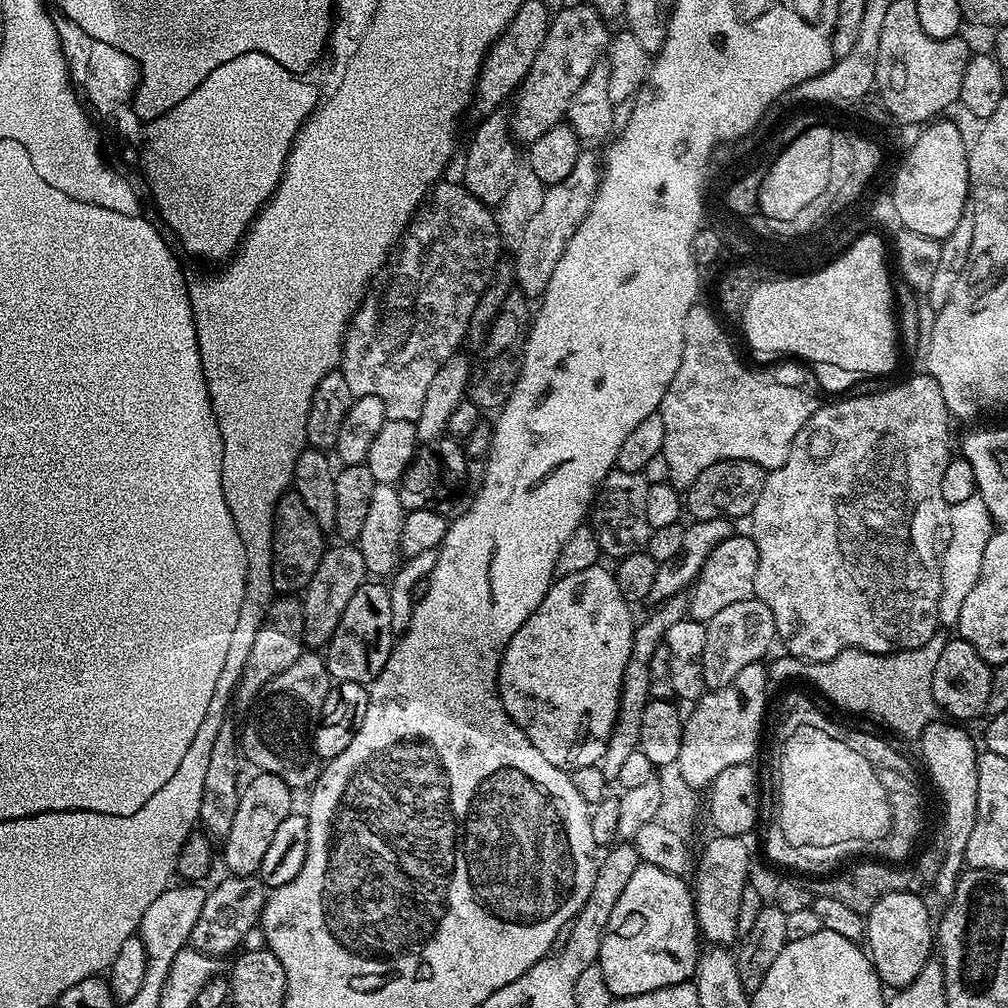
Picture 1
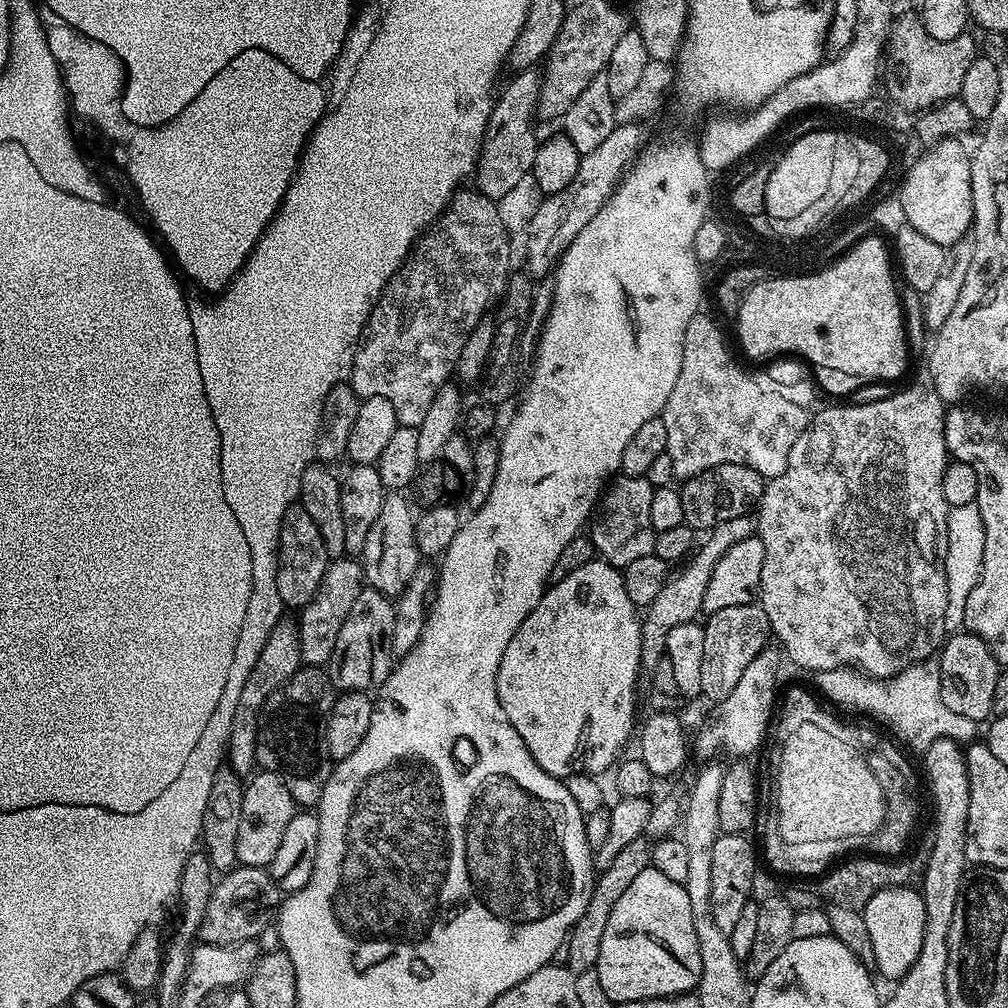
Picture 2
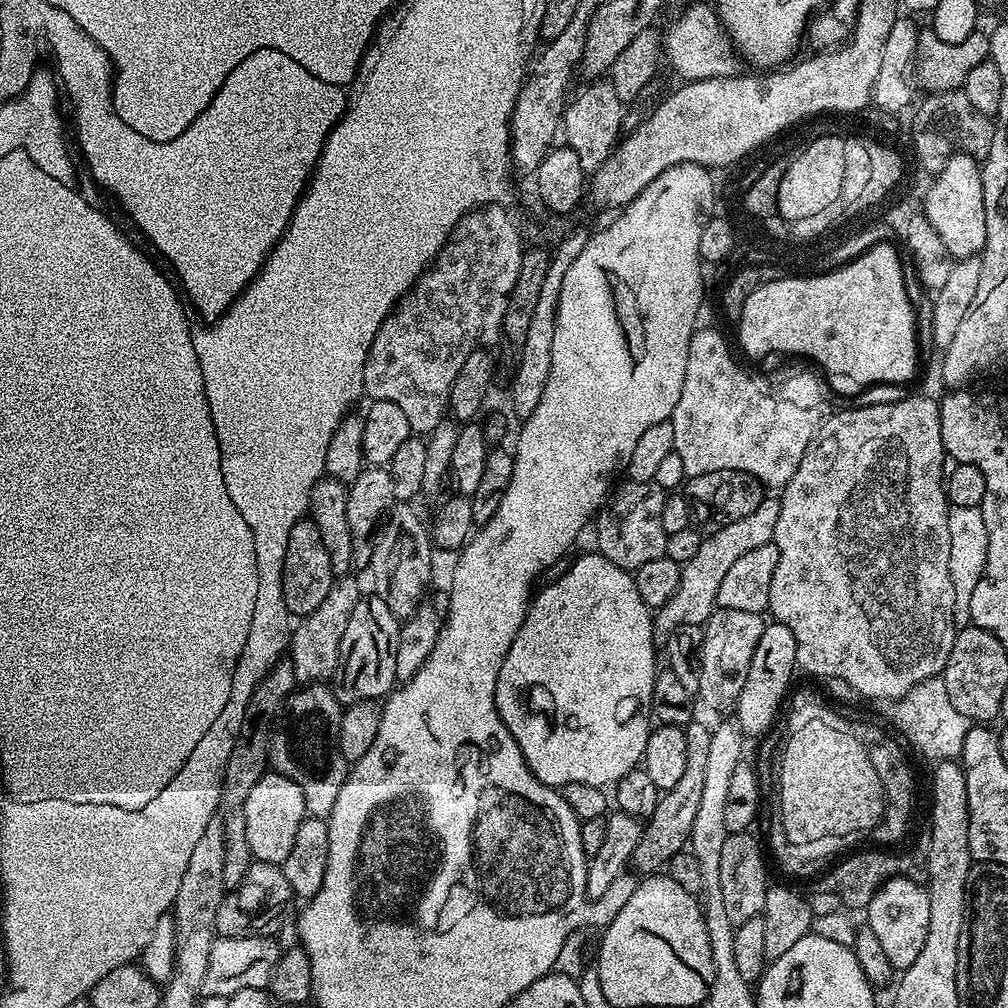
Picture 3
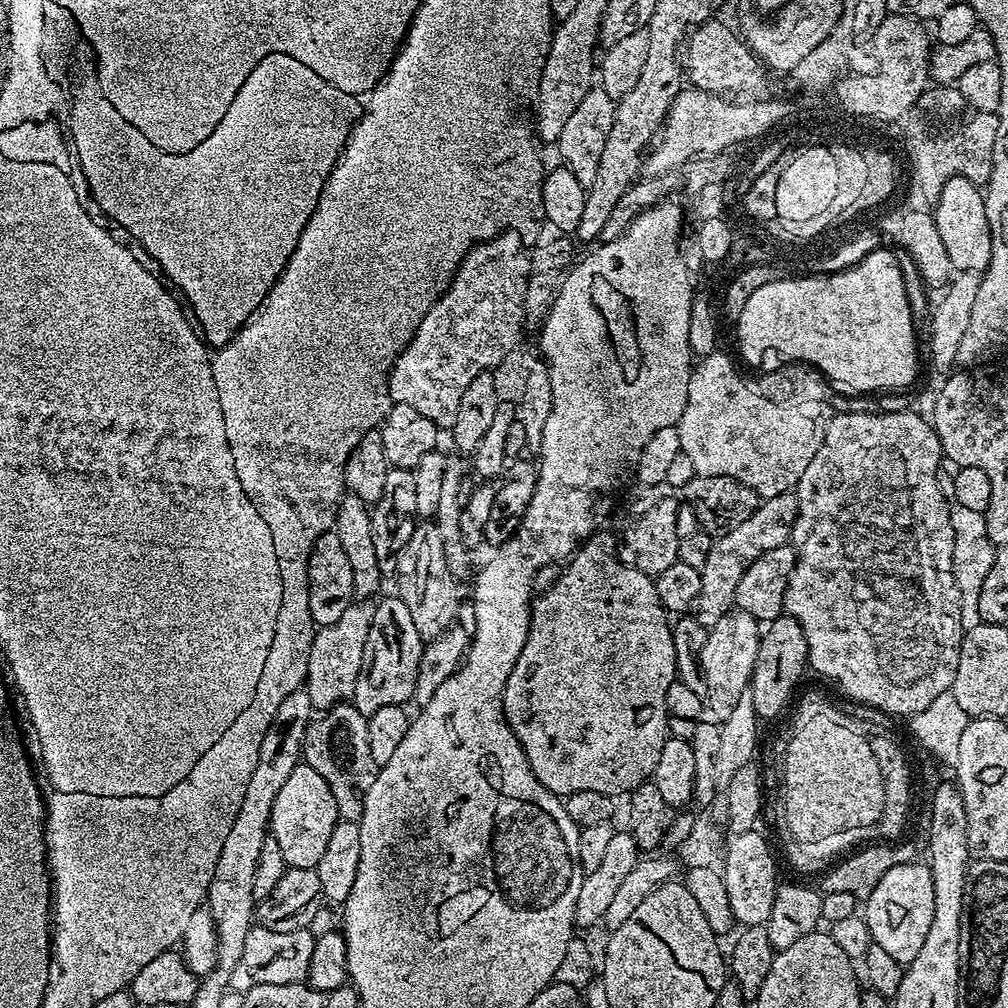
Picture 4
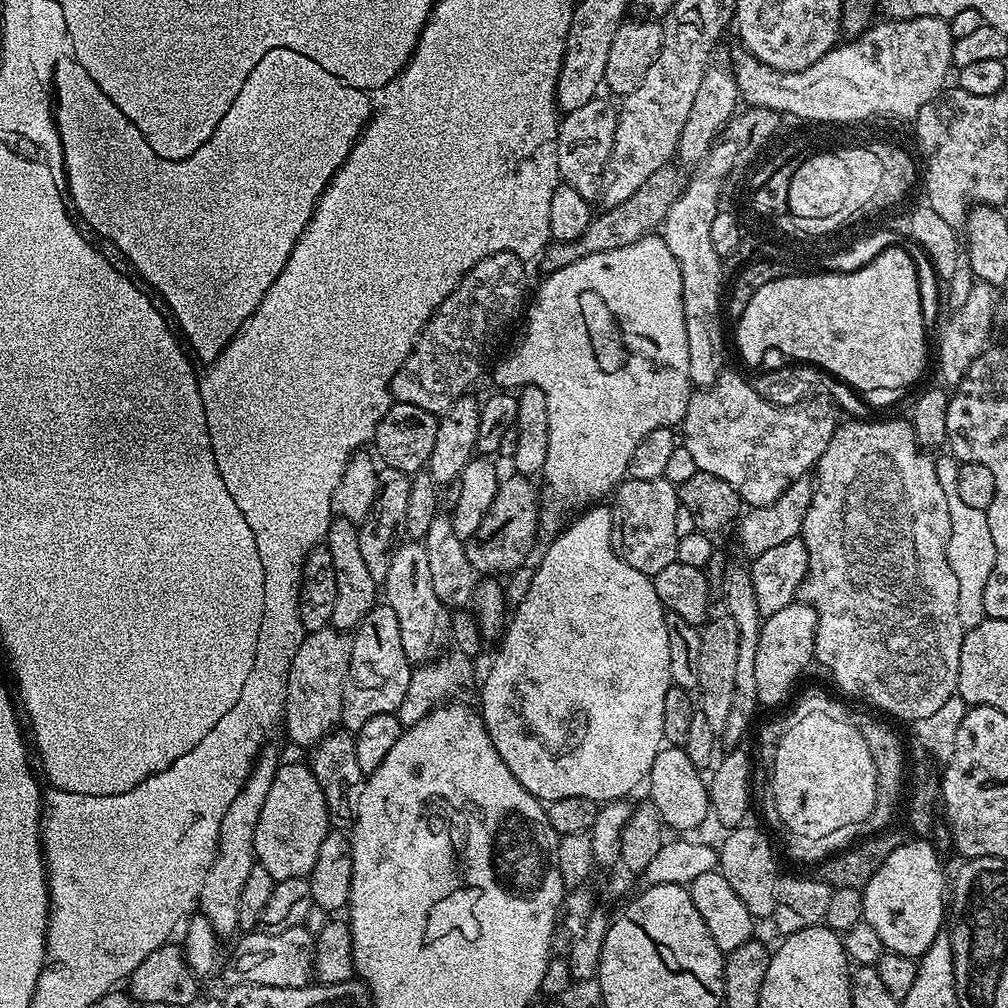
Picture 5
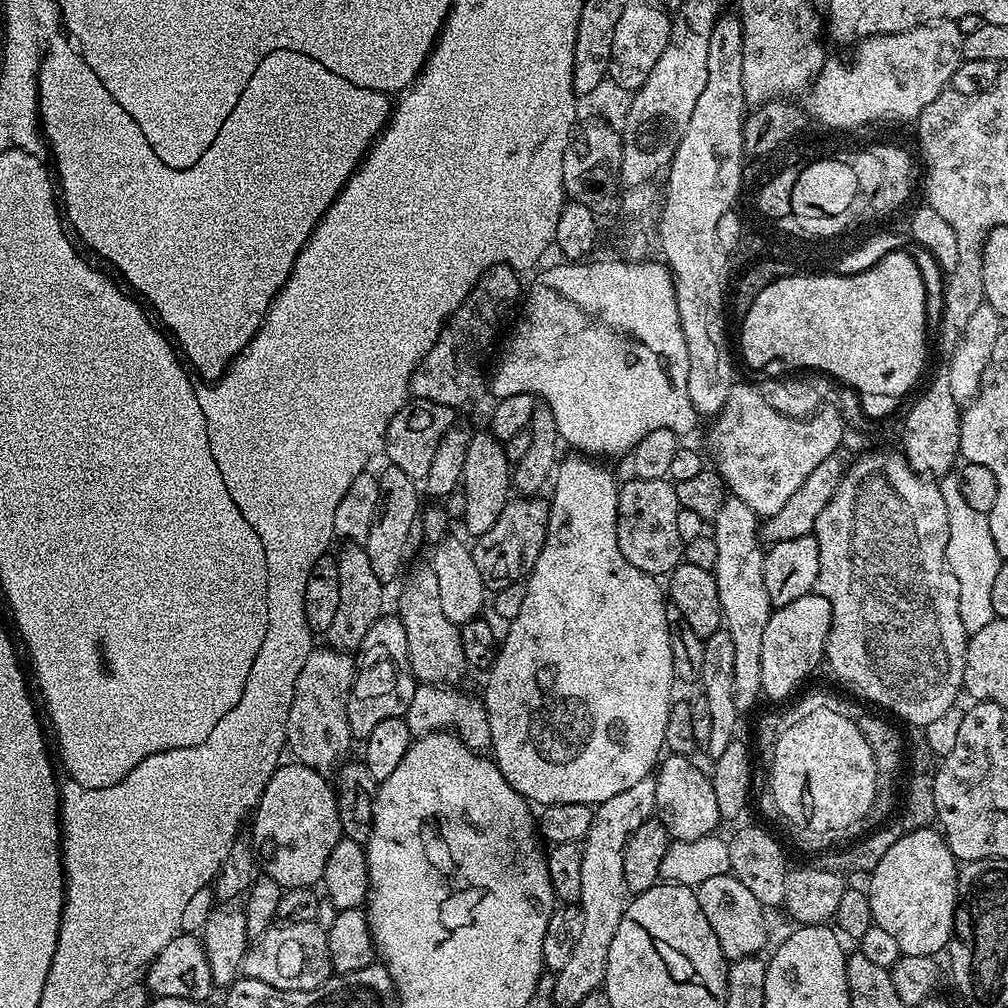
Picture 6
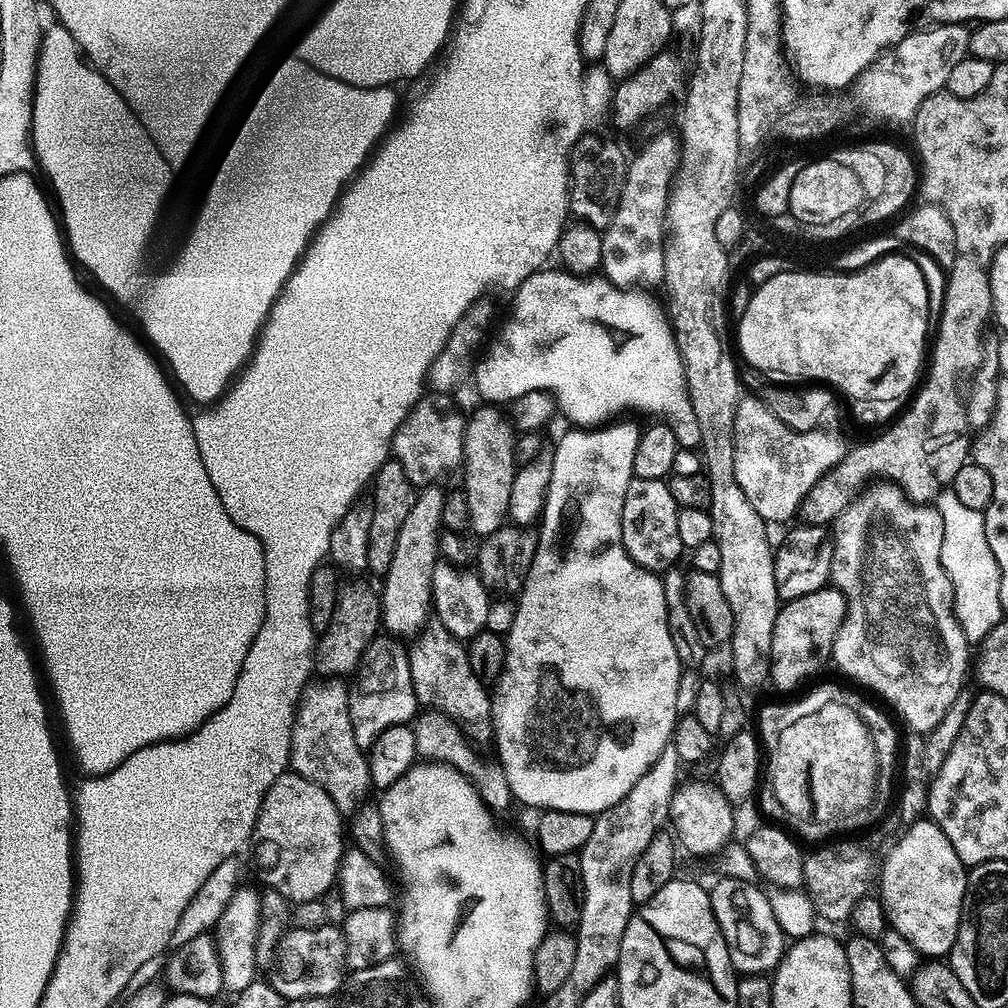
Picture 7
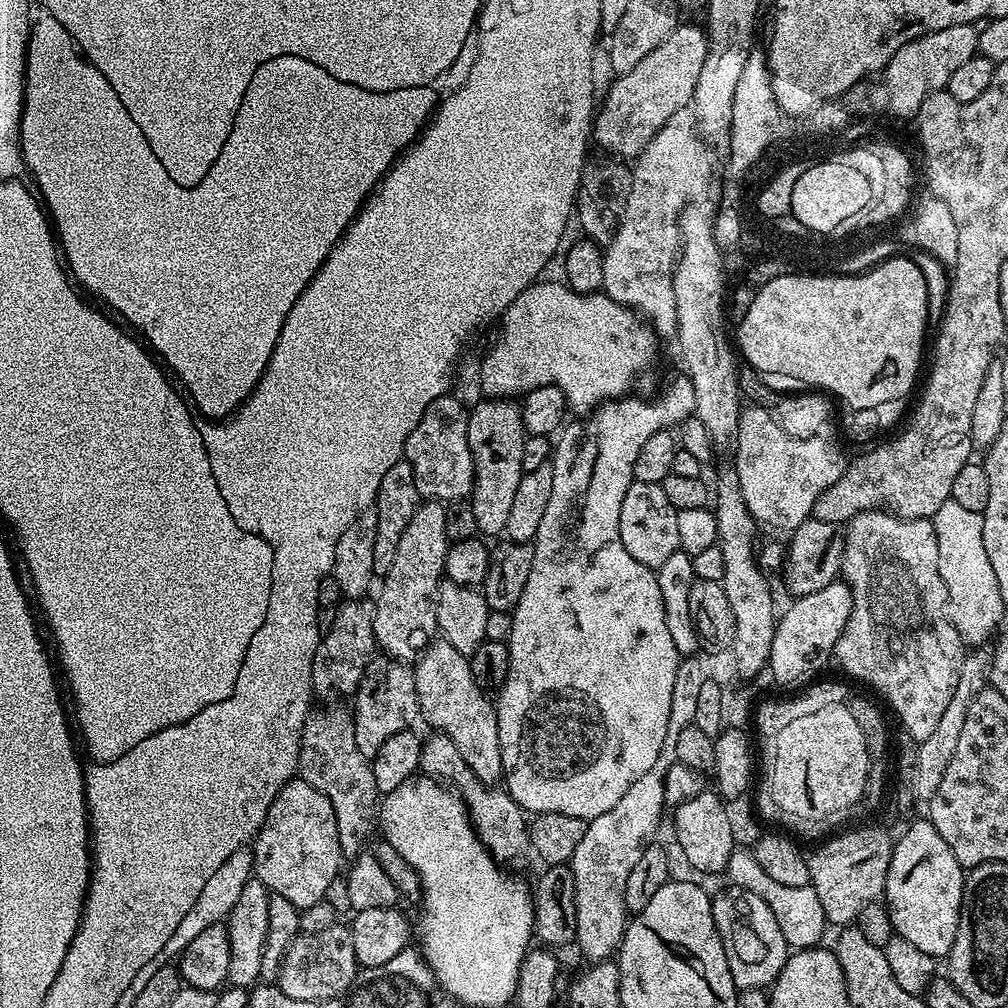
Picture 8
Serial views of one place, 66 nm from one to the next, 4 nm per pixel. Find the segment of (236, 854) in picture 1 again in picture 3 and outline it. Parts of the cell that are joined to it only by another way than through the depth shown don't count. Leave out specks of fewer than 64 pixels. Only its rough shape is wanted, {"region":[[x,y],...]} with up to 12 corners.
{"region":[[269,771],[242,805],[251,859],[283,865],[304,795]]}

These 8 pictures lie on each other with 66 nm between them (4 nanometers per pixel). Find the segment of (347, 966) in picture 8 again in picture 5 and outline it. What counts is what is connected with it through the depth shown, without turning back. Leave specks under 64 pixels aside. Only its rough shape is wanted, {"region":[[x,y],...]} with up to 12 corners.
{"region":[[301,926],[251,931],[226,968],[229,985],[302,988],[316,946]]}

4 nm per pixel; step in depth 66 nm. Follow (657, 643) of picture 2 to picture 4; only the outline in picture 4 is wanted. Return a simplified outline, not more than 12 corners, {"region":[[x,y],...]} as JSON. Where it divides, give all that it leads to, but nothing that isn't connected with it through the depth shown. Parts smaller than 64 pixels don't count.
{"region":[[795,495],[761,499],[713,539],[695,611],[715,618],[759,556],[789,543]]}

